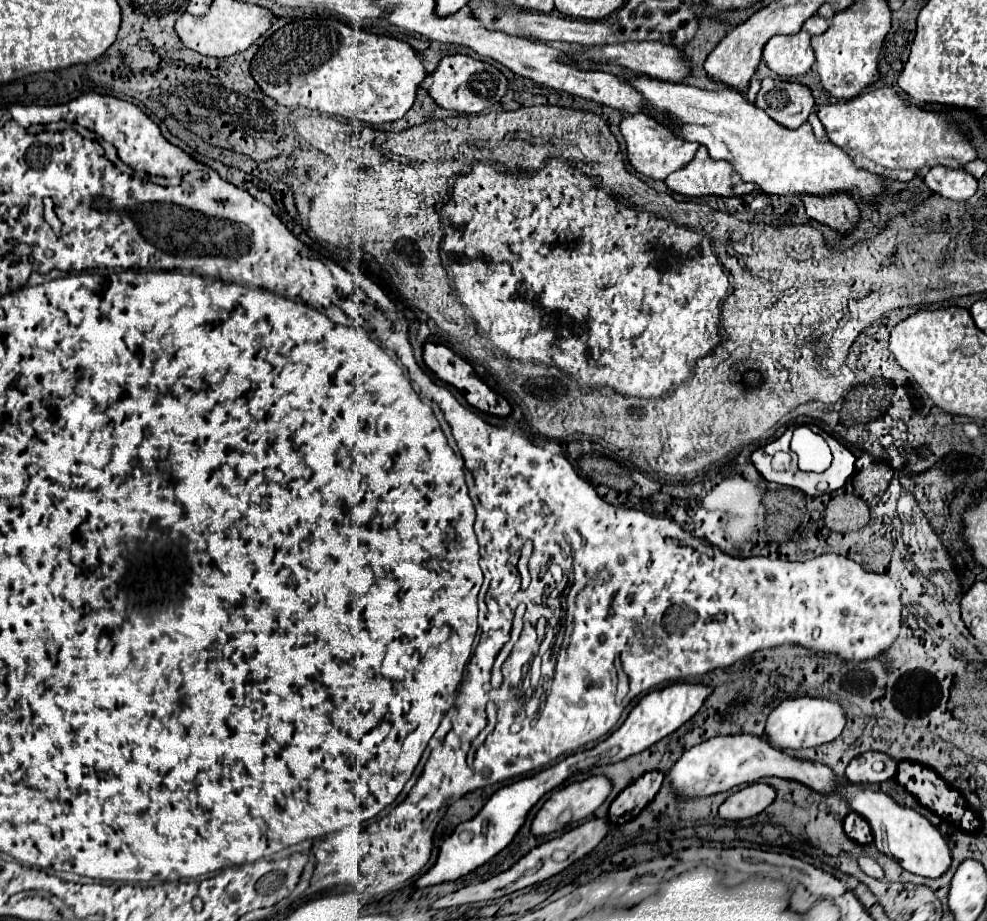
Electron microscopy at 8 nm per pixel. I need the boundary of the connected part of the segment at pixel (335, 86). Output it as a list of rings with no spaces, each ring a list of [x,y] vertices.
[[[299,19],[277,29],[251,61],[251,75],[265,95],[285,107],[307,107],[319,113],[357,119],[371,125],[401,119],[415,101],[421,81],[427,77],[415,49],[387,35],[373,35],[337,19]]]

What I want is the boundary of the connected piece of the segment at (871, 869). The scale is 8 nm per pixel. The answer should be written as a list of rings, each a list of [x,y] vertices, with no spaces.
[[[859,857],[857,863],[859,863],[863,873],[867,873],[871,877],[877,877],[877,879],[883,879],[883,869],[879,867],[879,863],[875,859],[871,859],[871,857]]]

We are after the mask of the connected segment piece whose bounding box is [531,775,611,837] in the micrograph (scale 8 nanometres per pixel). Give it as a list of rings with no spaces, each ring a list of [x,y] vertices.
[[[589,777],[585,781],[579,783],[569,783],[565,787],[561,787],[559,791],[551,793],[551,797],[543,803],[543,807],[537,811],[533,823],[531,823],[531,835],[533,837],[543,837],[543,835],[551,835],[555,831],[563,831],[567,825],[579,823],[583,819],[587,819],[589,815],[595,813],[595,809],[607,799],[607,795],[611,793],[611,783],[607,777]]]

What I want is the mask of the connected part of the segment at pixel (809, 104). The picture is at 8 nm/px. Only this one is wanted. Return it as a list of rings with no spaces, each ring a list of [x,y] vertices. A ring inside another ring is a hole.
[[[763,79],[755,105],[759,105],[771,119],[787,129],[797,129],[809,117],[815,107],[815,99],[809,87],[797,81]]]

